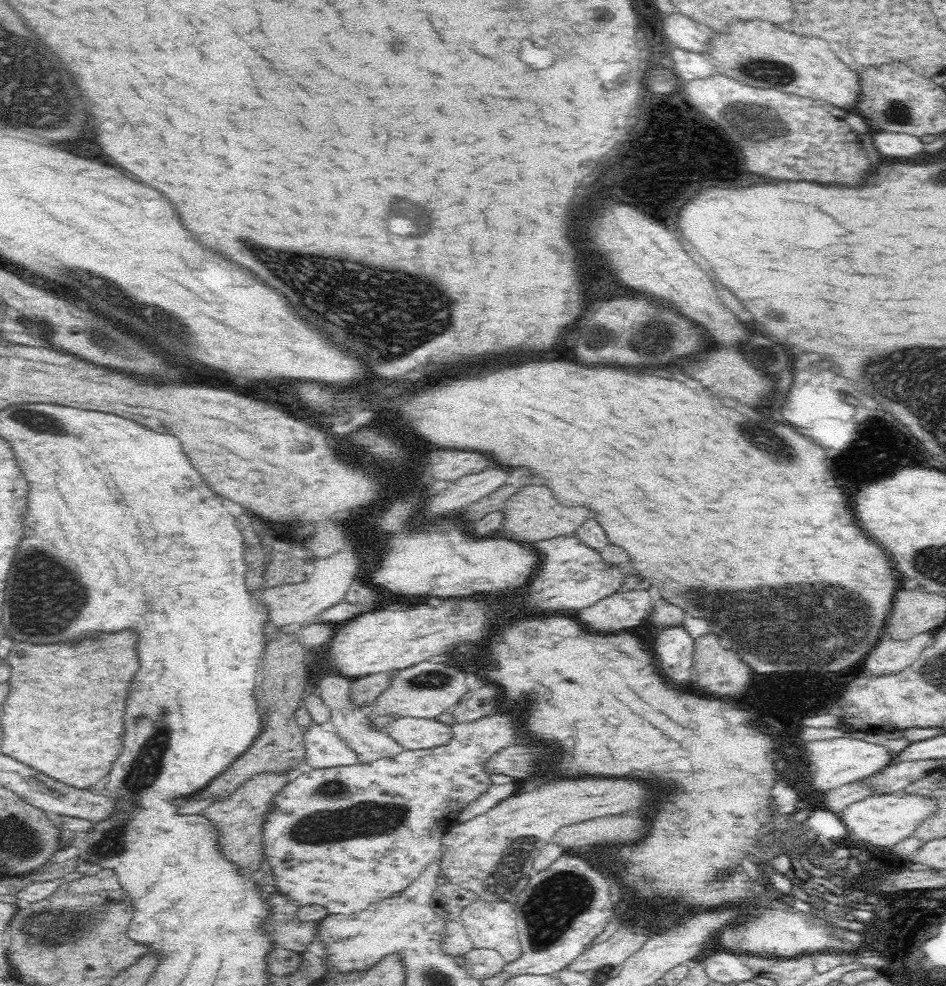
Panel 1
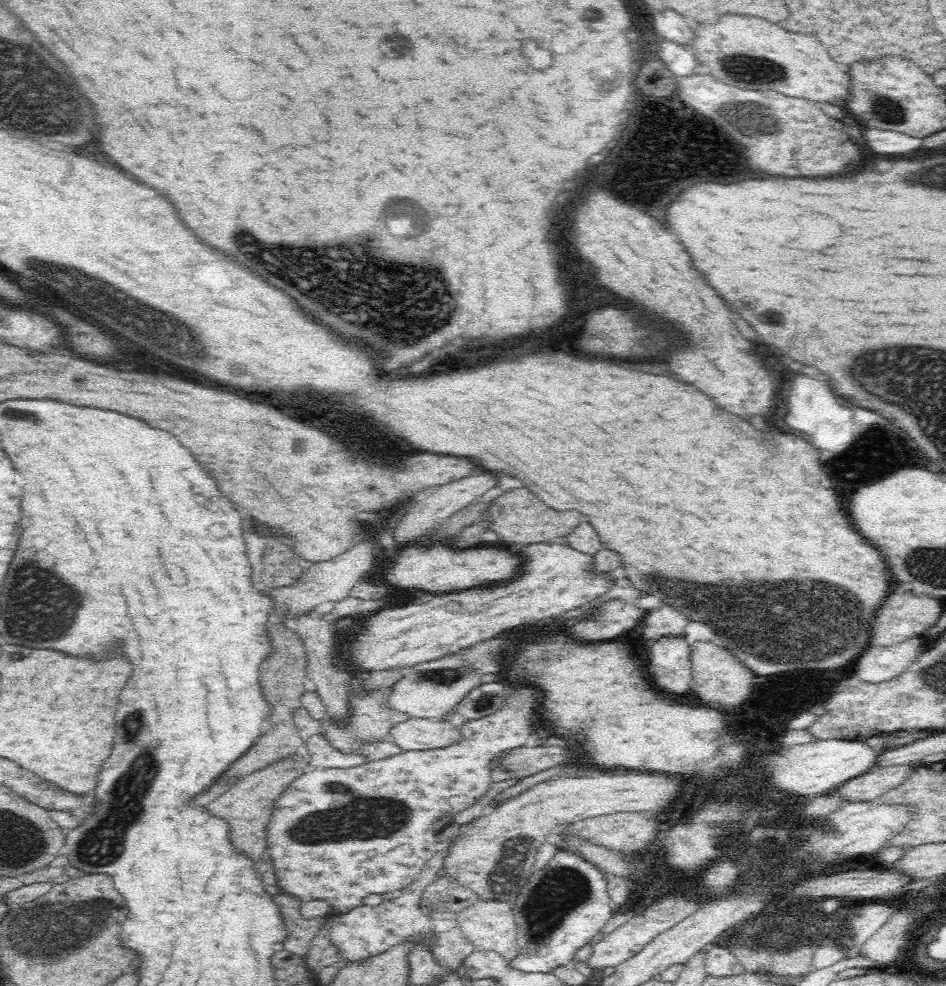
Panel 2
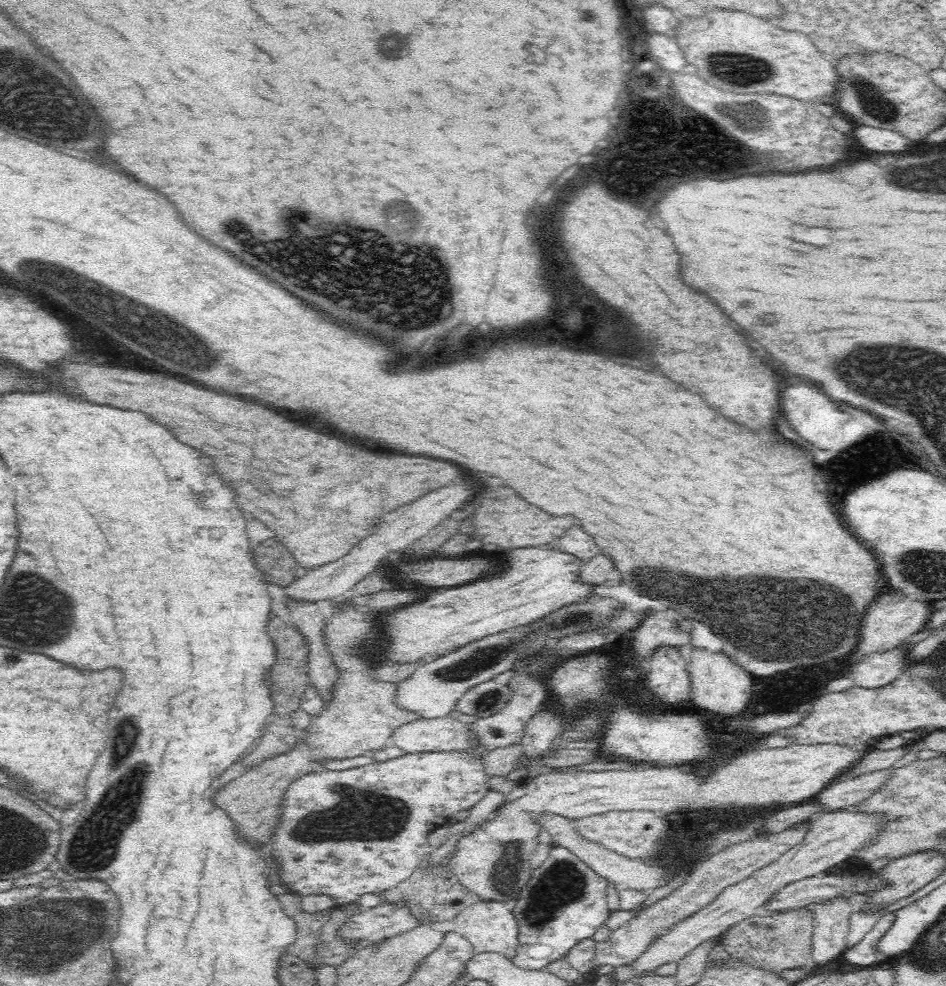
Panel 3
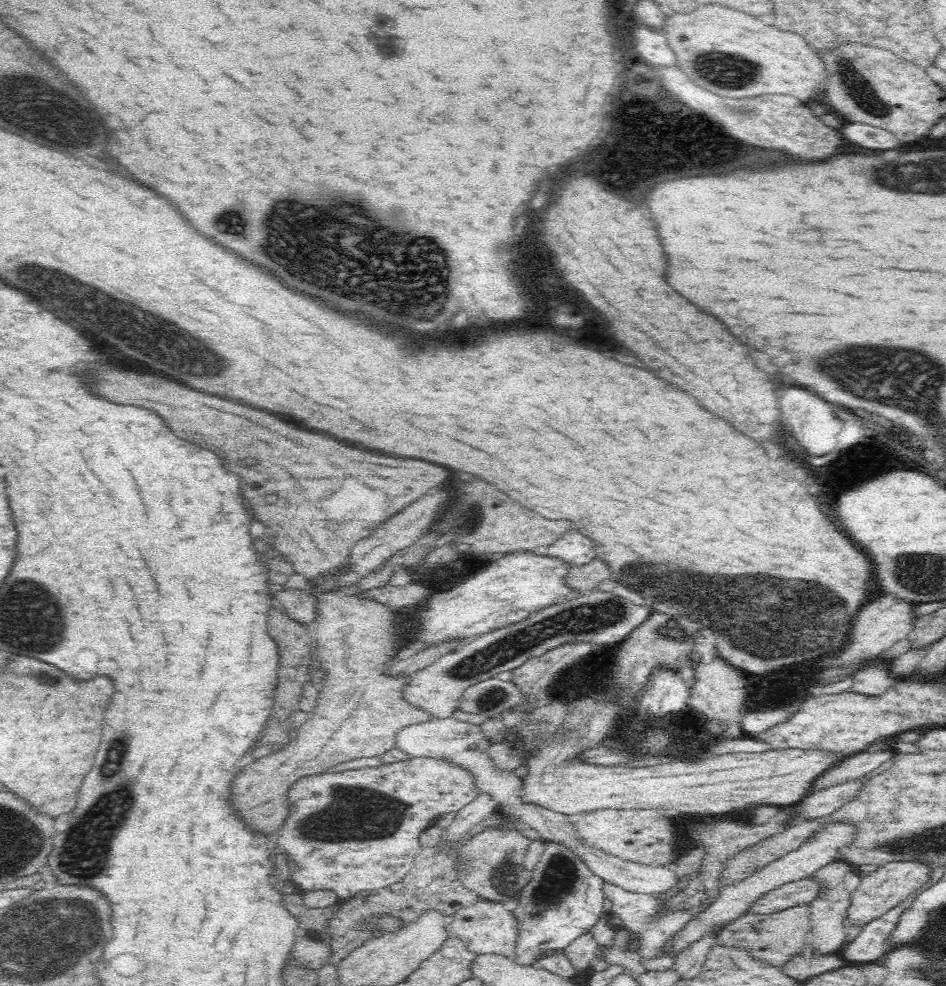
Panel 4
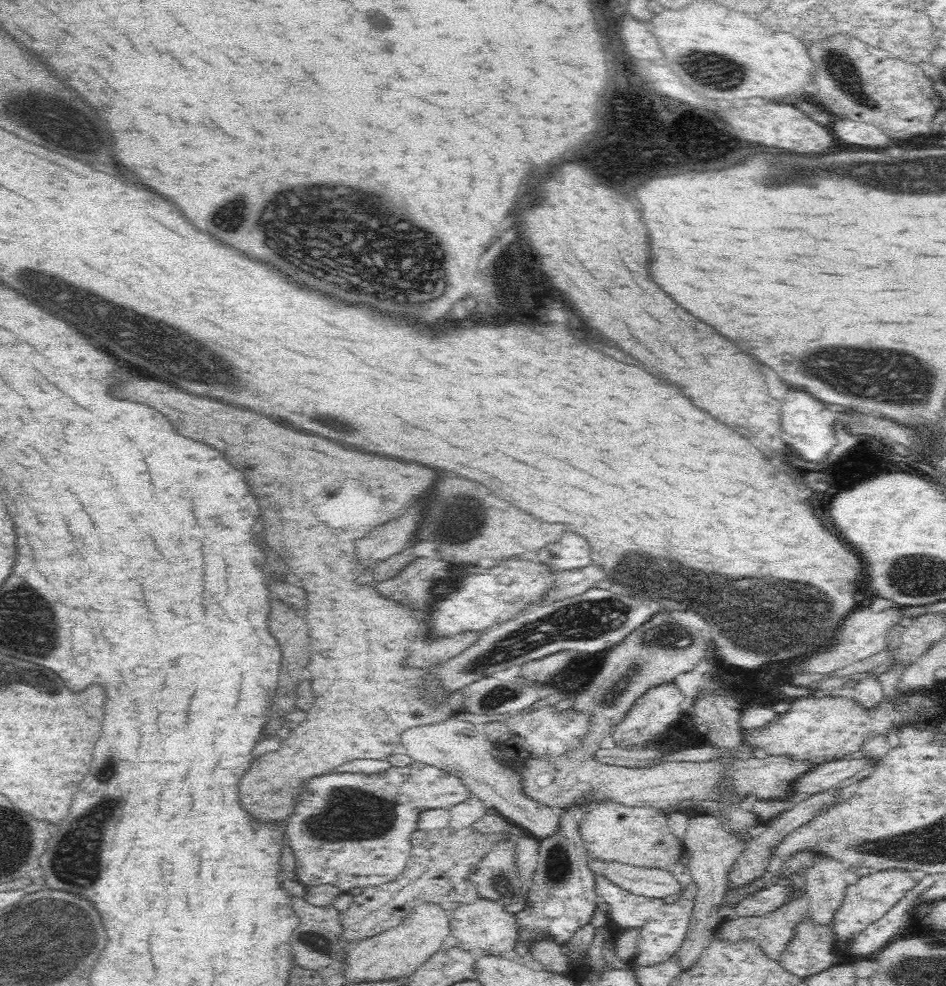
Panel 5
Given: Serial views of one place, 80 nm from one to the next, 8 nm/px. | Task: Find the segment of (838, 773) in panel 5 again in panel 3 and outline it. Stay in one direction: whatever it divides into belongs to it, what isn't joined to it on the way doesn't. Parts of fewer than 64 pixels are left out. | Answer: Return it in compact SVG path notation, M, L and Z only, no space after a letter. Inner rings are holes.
M910 744L896 749L881 750L877 748L867 749L866 754L862 755L851 767L844 769L840 774L837 774L830 782L844 782L852 778L858 778L863 774L870 774L878 770L891 769L895 763L908 756Z

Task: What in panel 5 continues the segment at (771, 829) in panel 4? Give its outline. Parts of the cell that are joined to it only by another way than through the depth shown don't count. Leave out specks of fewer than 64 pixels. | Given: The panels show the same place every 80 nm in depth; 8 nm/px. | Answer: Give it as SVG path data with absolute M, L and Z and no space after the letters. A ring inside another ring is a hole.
M692 813L688 820L688 828L683 838L686 853L688 853L688 872L693 882L697 884L697 894L690 914L688 923L688 933L684 942L678 950L678 956L681 958L680 965L687 969L702 952L702 949L708 944L710 935L714 927L726 919L726 914L718 908L718 904L723 902L723 896L727 888L727 874L734 860L739 856L743 849L746 839L735 838L730 833L726 833L720 827L720 821L705 813Z

